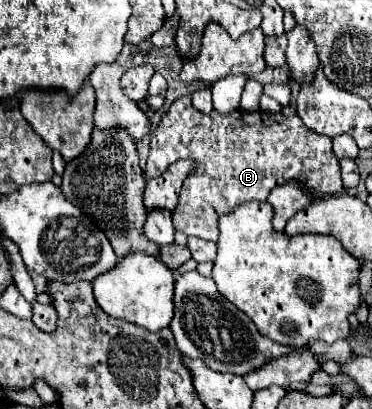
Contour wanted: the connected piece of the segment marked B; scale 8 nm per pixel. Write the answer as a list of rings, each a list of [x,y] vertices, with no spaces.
[[[184,95],[176,99],[170,109],[164,113],[158,127],[152,131],[150,137],[150,155],[146,161],[144,177],[152,179],[162,175],[172,163],[178,159],[190,159],[192,161],[192,173],[186,177],[180,193],[180,201],[176,211],[172,213],[174,229],[186,233],[188,237],[200,237],[206,241],[218,239],[218,219],[220,215],[232,213],[238,205],[248,201],[266,201],[268,193],[284,185],[288,181],[298,181],[302,189],[314,193],[314,199],[326,193],[338,193],[342,189],[340,179],[340,163],[332,153],[332,139],[326,135],[316,135],[314,131],[308,131],[304,123],[300,123],[298,115],[284,117],[282,113],[266,113],[266,111],[232,111],[228,115],[222,115],[218,111],[212,111],[210,115],[194,109],[190,95]]]

